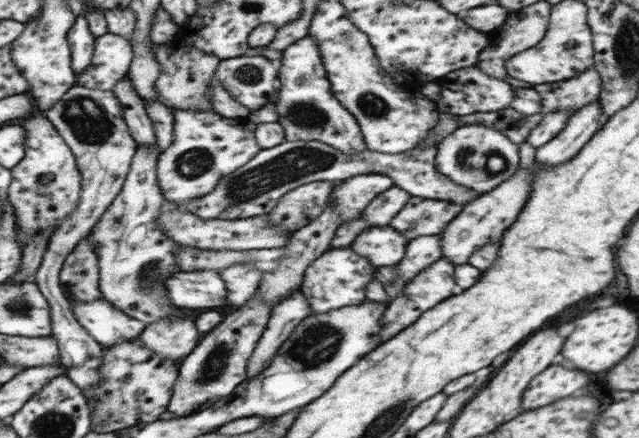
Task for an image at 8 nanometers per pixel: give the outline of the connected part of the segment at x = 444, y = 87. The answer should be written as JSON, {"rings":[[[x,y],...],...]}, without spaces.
{"rings":[[[476,66],[460,68],[445,76],[436,78],[440,86],[440,97],[436,100],[436,108],[441,113],[451,113],[457,116],[476,114],[477,112],[496,112],[507,109],[513,100],[514,87],[504,80],[487,76],[486,72]]]}

